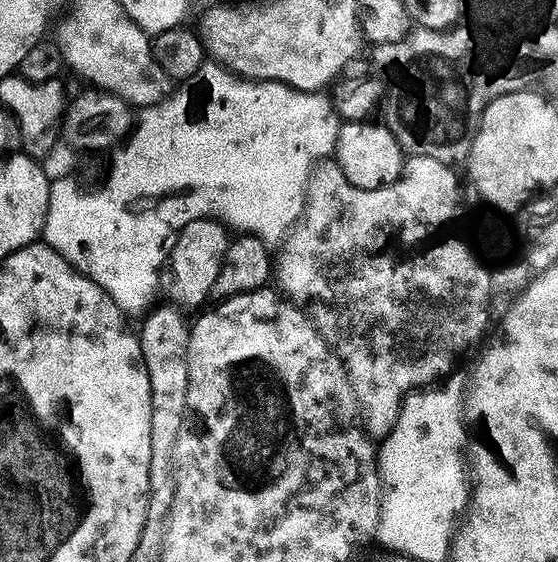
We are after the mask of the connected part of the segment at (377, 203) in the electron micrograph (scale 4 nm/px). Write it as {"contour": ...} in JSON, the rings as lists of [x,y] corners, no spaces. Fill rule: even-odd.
{"contour":[[[411,156],[405,162],[407,190],[399,190],[400,188],[362,190],[349,184],[349,180],[339,167],[338,161],[320,162],[311,176],[303,217],[295,225],[295,229],[288,234],[287,241],[279,252],[280,256],[277,256],[278,289],[296,306],[302,306],[311,315],[311,319],[318,326],[321,336],[325,336],[325,340],[331,345],[333,352],[345,364],[351,377],[351,383],[355,386],[355,392],[359,395],[361,413],[365,419],[367,432],[375,440],[385,440],[394,432],[399,417],[403,415],[403,408],[412,395],[416,392],[426,391],[452,377],[456,373],[455,365],[458,364],[459,357],[469,353],[483,337],[485,337],[484,339],[488,337],[487,321],[493,318],[491,308],[492,271],[486,270],[479,263],[479,258],[475,255],[470,240],[467,239],[467,230],[463,227],[464,191],[461,187],[459,188],[459,178],[455,173],[456,171],[452,167],[441,164],[437,160]],[[331,241],[347,242],[347,246],[327,246]]]}

